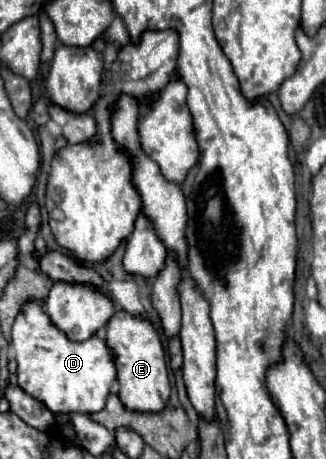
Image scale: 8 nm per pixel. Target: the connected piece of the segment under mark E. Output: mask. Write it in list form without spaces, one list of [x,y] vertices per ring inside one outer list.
[[[117,311],[105,327],[105,339],[107,345],[115,351],[117,381],[121,385],[119,389],[121,403],[127,409],[135,411],[161,411],[169,401],[171,383],[157,327],[145,317],[135,317],[127,311]]]

